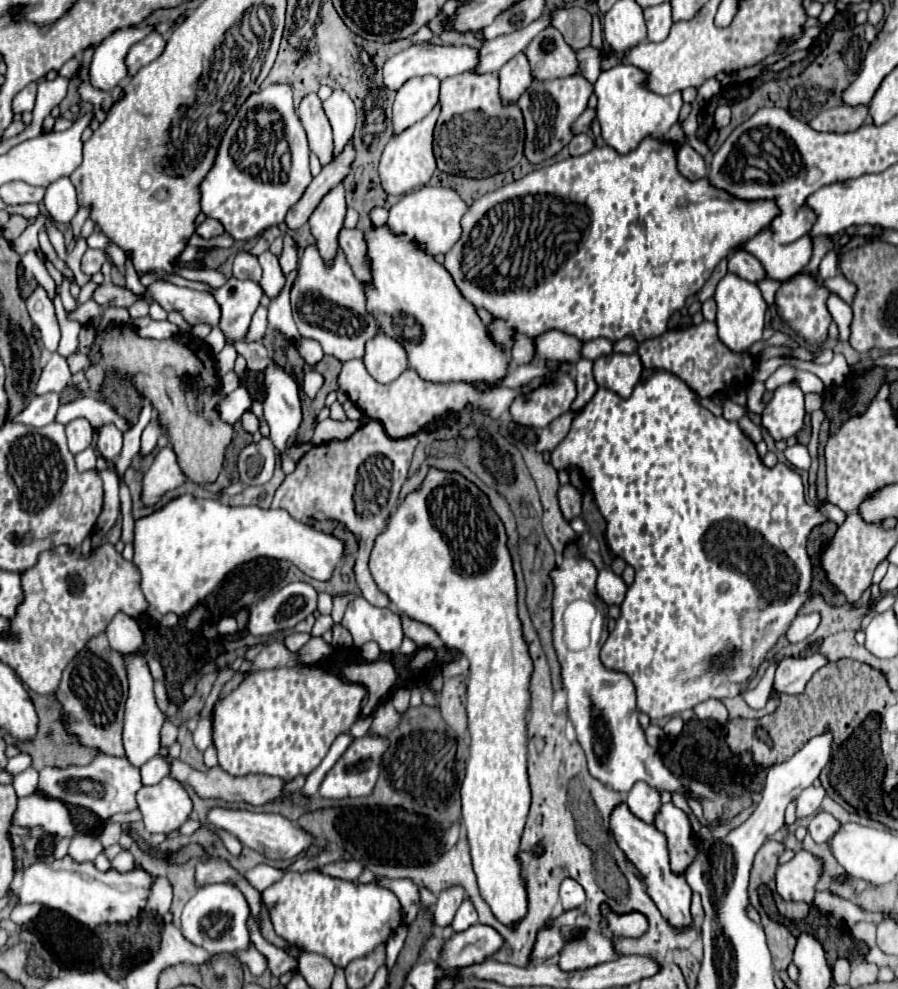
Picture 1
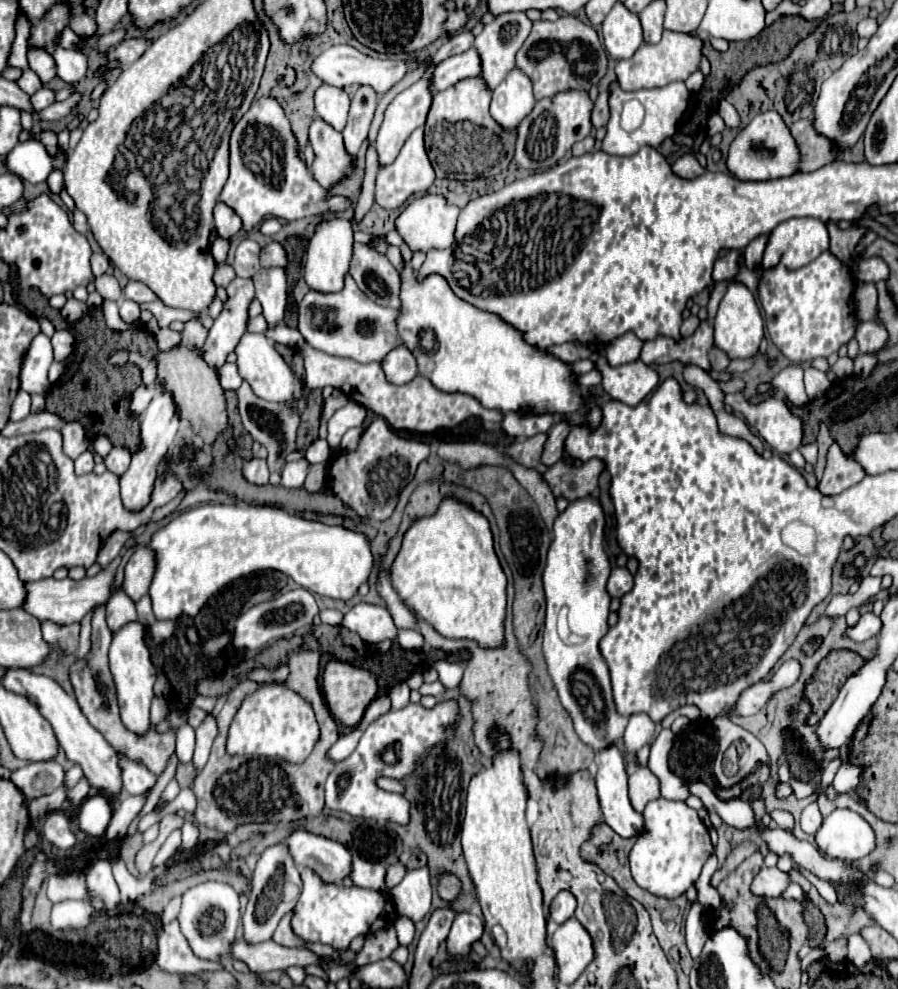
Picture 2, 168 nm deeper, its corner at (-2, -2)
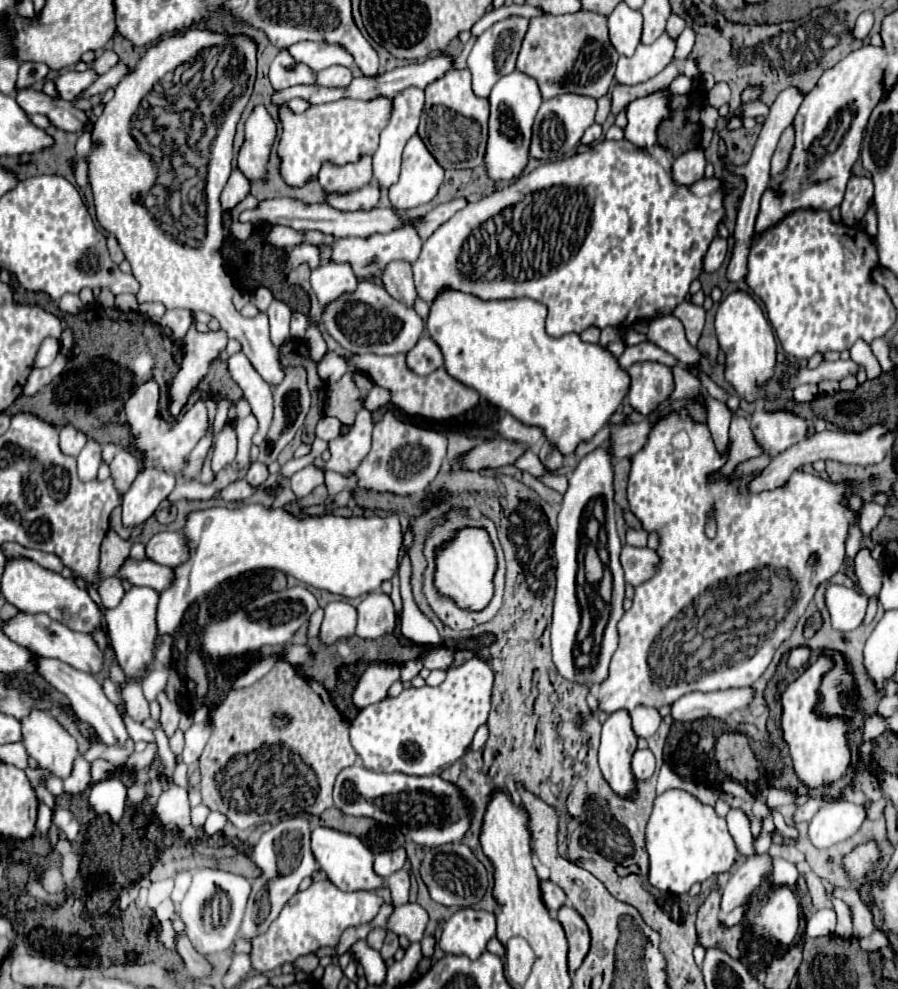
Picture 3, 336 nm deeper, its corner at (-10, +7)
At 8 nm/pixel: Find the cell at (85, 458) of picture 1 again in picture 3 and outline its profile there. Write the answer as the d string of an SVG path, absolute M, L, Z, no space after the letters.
M89 440L87 446L81 450L81 454L77 456L77 470L79 470L79 478L83 482L93 480L97 476L97 468L101 462L101 446L95 440Z

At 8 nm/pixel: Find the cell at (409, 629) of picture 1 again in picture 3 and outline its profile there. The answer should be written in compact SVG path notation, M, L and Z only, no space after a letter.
M391 410L373 428L371 452L355 470L357 486L377 492L393 492L401 496L421 496L437 476L447 452L447 438L435 430L423 430L395 418Z

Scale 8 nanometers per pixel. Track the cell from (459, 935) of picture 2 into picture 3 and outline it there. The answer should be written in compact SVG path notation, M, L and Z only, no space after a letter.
M477 908L457 910L443 926L439 948L445 954L465 954L479 958L489 938L495 936L495 914Z

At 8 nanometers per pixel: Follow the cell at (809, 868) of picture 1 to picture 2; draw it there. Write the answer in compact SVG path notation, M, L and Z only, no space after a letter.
M761 867L759 873L753 877L749 889L757 897L779 897L789 883L791 883L789 875L779 871L777 867Z

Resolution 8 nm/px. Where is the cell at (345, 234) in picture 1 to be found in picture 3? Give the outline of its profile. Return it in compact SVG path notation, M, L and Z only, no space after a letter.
M395 260L389 262L381 276L379 276L383 288L399 302L405 302L407 306L413 306L415 298L417 298L417 290L413 284L413 270L411 264L405 260Z

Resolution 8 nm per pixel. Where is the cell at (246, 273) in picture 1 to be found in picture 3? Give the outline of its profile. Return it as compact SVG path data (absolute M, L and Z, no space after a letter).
M233 222L233 224L231 224L231 232L233 232L233 236L235 236L237 240L247 240L247 238L251 236L251 232L253 232L253 224L251 224L251 222L247 222L247 224Z

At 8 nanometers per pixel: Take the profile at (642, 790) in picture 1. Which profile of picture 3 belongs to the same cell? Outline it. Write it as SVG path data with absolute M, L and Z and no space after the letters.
M637 750L633 754L633 776L637 780L649 780L655 774L655 756L651 750Z

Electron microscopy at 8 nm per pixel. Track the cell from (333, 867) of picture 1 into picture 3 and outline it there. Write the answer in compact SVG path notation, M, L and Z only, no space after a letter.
M405 848L378 853L373 862L373 870L381 878L391 876L393 872L401 870L403 866L405 866Z

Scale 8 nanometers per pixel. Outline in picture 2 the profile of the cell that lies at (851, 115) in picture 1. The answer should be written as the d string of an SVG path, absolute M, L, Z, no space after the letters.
M809 119L791 123L789 131L793 139L797 139L797 149L801 151L799 171L815 171L835 159L835 153L831 151L831 143L815 133L813 123Z

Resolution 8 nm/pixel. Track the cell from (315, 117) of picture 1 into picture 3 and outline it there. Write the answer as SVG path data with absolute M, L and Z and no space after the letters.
M363 154L357 162L349 164L335 164L323 162L319 170L319 184L325 192L349 192L369 184L373 178L371 170L371 156Z

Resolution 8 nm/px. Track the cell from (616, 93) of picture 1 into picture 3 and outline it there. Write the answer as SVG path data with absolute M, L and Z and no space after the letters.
M681 72L667 88L655 90L644 98L633 100L626 110L627 126L623 128L625 138L639 148L655 144L661 122L669 120L673 114L671 100L675 96L687 94L689 90L691 80Z

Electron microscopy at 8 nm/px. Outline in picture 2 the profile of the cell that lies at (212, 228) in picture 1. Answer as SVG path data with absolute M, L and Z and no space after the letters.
M225 203L215 205L215 229L219 235L233 235L233 227L241 227L241 217Z

